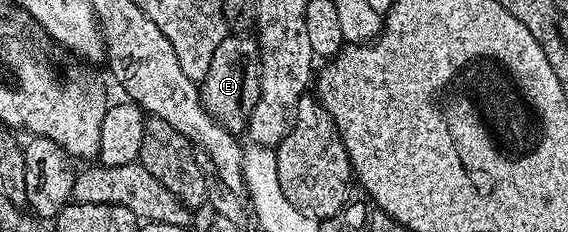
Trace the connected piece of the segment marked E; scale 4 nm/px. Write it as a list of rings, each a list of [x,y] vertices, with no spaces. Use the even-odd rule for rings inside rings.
[[[229,33],[214,49],[210,69],[199,83],[200,100],[210,117],[233,133],[247,132],[254,105],[260,100],[260,44],[252,33]]]

